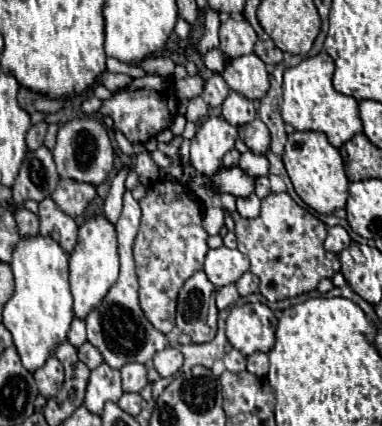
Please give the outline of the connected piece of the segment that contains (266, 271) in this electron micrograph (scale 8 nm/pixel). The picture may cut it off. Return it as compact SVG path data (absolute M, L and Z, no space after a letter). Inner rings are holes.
M270 193L262 199L262 211L254 219L232 213L236 223L238 249L248 255L250 271L260 279L260 293L268 301L280 301L316 289L322 279L340 271L340 257L324 249L326 225L300 207L288 193Z

